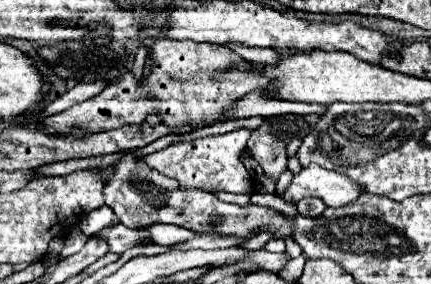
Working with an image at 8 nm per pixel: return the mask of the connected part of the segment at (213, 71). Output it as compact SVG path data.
M155 40L151 52L155 54L155 66L151 68L147 82L137 84L133 74L127 70L119 84L109 84L95 98L45 118L45 134L69 136L71 128L83 128L93 134L105 132L121 128L123 124L141 124L149 112L159 112L161 122L169 128L215 122L223 118L223 108L229 108L235 100L269 82L263 76L249 74L249 62L225 46L191 44L191 40Z

